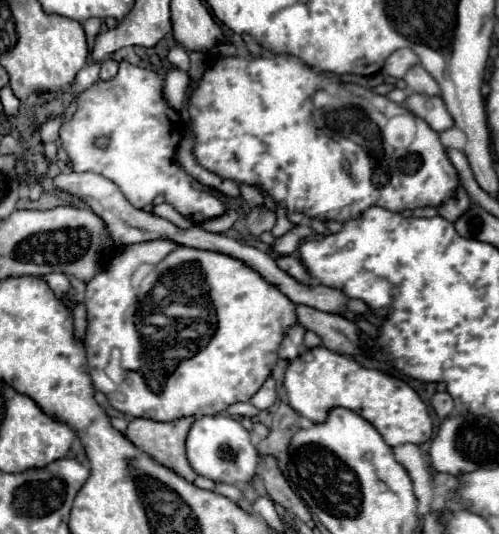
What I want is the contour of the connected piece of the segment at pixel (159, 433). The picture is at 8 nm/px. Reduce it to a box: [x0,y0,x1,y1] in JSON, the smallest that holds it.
[126,416,196,482]

